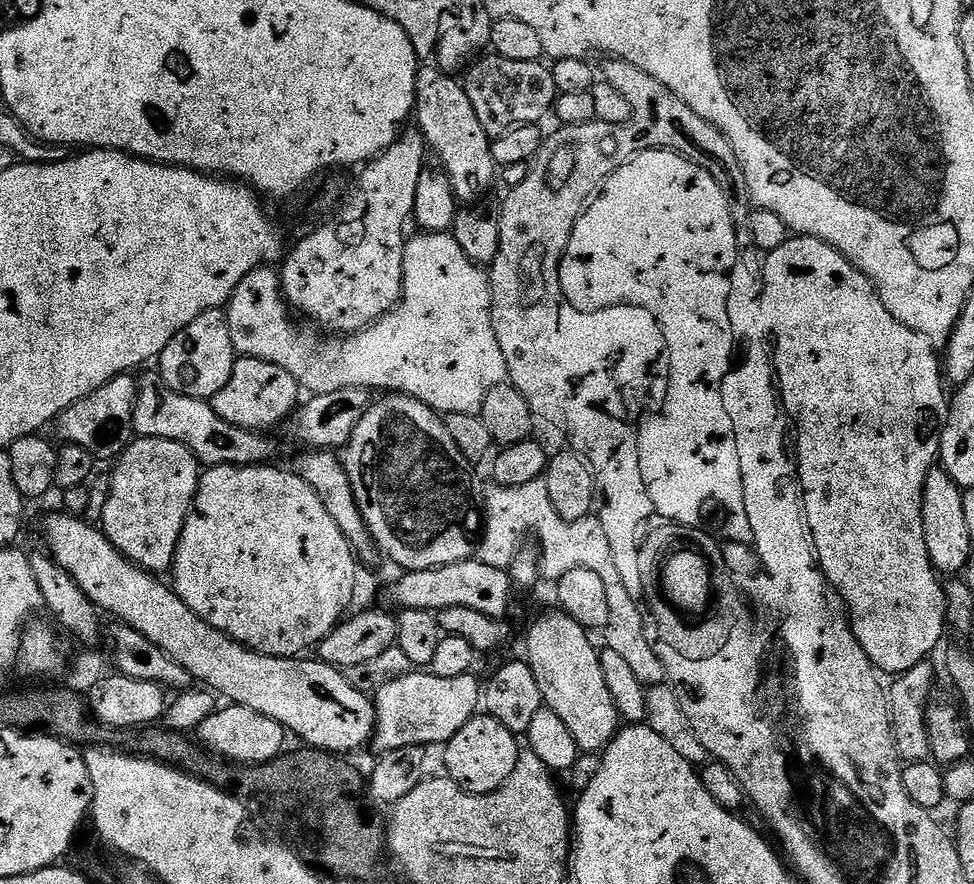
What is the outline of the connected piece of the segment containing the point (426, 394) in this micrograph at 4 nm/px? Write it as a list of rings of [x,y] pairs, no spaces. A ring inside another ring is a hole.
[[[425,232],[416,234],[416,237],[409,239],[404,246],[404,295],[399,304],[391,312],[384,313],[380,319],[373,322],[363,332],[357,332],[349,335],[347,338],[336,338],[333,344],[319,344],[312,336],[307,336],[294,321],[290,315],[290,309],[284,299],[284,291],[280,288],[279,271],[272,266],[261,266],[246,274],[242,282],[234,290],[234,294],[228,299],[226,305],[226,315],[228,325],[230,326],[230,338],[234,342],[237,353],[240,356],[249,356],[258,358],[262,362],[274,362],[274,366],[282,366],[282,370],[290,370],[294,374],[296,383],[300,385],[305,393],[312,396],[321,396],[322,394],[334,394],[334,390],[350,390],[351,388],[362,388],[373,390],[377,388],[380,394],[399,394],[402,396],[412,396],[418,402],[430,406],[434,411],[447,414],[470,414],[471,416],[483,413],[486,394],[494,390],[494,386],[505,383],[508,380],[508,367],[506,358],[502,354],[502,346],[498,346],[498,334],[494,334],[494,321],[492,320],[492,286],[490,276],[481,265],[476,264],[462,250],[454,236],[446,232]]]

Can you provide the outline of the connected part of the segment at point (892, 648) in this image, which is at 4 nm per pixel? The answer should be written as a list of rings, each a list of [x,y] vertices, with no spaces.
[[[793,235],[782,246],[778,246],[778,250],[763,257],[760,314],[763,327],[770,333],[770,355],[774,376],[778,381],[778,392],[782,397],[782,408],[791,427],[792,424],[796,427],[794,463],[804,497],[804,518],[820,569],[829,585],[843,600],[845,609],[850,613],[852,632],[858,638],[862,650],[866,650],[873,666],[881,673],[908,672],[931,657],[928,655],[939,646],[948,622],[944,584],[936,567],[930,562],[930,554],[926,550],[926,534],[922,530],[922,494],[926,486],[926,474],[937,467],[940,429],[946,420],[946,380],[942,375],[941,357],[925,336],[910,330],[910,326],[902,326],[902,322],[898,322],[898,318],[894,318],[894,314],[886,310],[874,286],[837,248],[813,236]]]

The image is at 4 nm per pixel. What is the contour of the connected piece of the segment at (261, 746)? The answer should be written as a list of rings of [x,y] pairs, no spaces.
[[[234,703],[224,707],[210,714],[210,718],[206,718],[206,722],[202,722],[202,726],[194,733],[195,739],[211,755],[234,764],[247,766],[266,764],[285,751],[286,729],[278,722],[274,722],[274,718],[266,718],[266,714],[258,714],[246,706],[238,706]]]

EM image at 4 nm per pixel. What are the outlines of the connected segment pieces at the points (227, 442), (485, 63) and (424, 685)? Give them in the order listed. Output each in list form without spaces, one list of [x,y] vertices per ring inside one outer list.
[[[156,374],[139,377],[132,427],[137,437],[166,438],[185,444],[201,465],[213,468],[223,464],[264,466],[276,452],[271,435],[251,432],[226,422],[226,418],[218,418],[209,401],[190,398],[170,390]]]
[[[484,54],[463,73],[462,83],[482,130],[490,138],[506,134],[527,124],[539,125],[544,115],[553,111],[558,95],[552,69],[540,60],[513,62],[495,54]]]
[[[408,670],[405,676],[388,680],[374,696],[376,730],[374,745],[377,753],[393,752],[406,746],[443,746],[466,722],[477,715],[482,704],[482,684],[469,674],[462,678],[438,678],[428,670]]]

